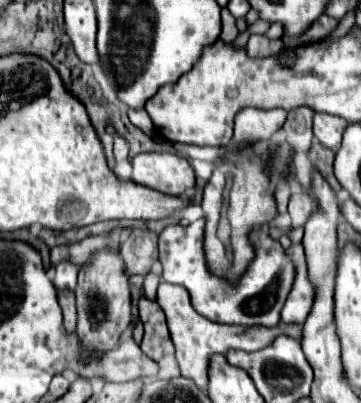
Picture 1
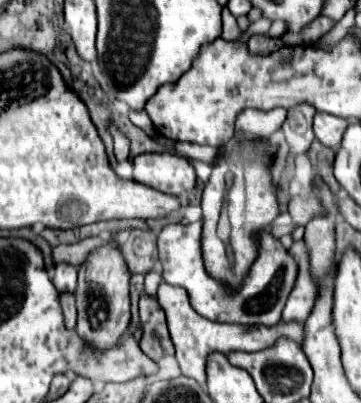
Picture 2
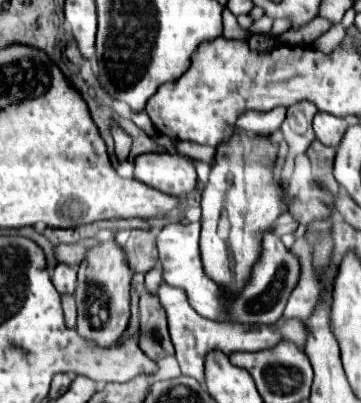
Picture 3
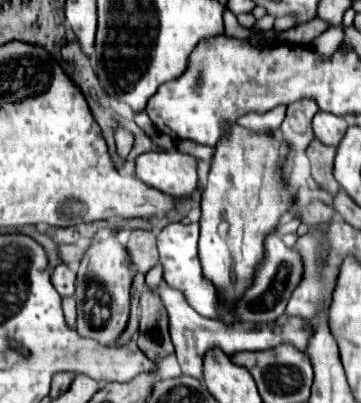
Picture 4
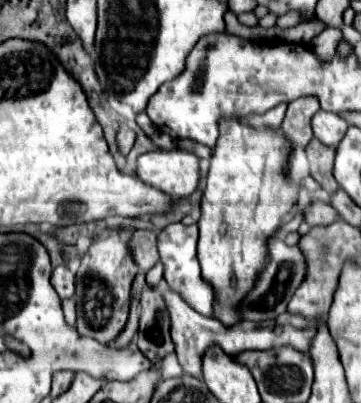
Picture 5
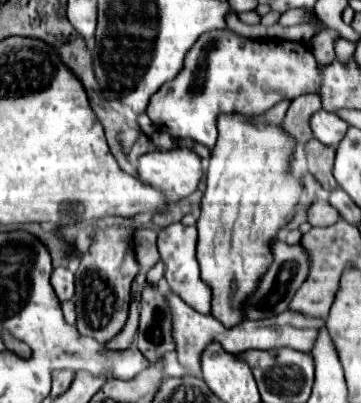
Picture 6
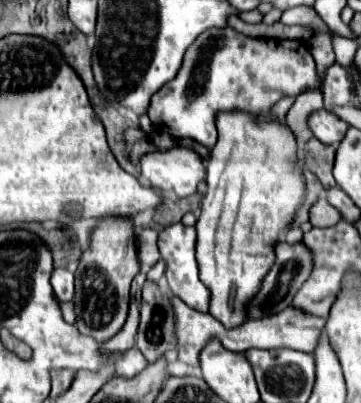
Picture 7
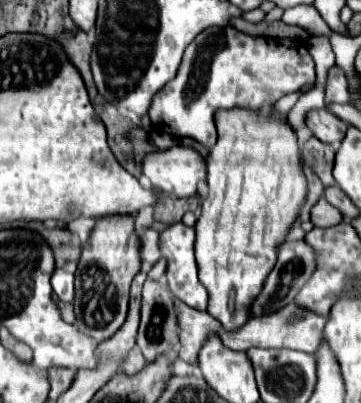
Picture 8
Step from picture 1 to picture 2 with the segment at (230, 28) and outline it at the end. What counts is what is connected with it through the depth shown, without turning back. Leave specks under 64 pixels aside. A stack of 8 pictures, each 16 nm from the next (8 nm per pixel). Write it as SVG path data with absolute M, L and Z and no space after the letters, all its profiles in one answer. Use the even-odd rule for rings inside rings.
M224 8L224 10L222 10L222 36L220 36L220 38L232 42L232 40L236 40L240 34L242 34L242 32L240 32L238 26L236 26L236 18Z

